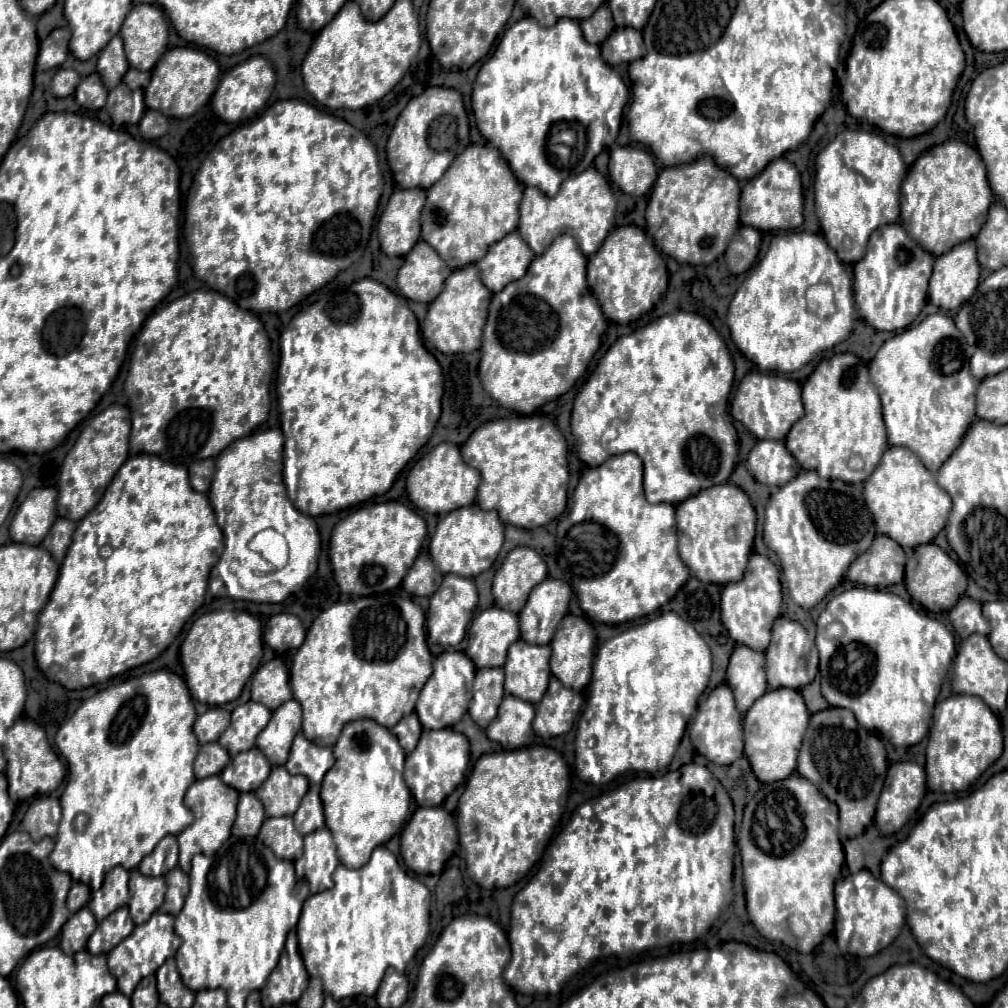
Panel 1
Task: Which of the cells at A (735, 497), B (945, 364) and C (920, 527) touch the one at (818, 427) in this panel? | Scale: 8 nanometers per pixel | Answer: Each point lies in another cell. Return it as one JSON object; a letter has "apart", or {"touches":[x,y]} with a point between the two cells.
{"A":"apart","B":{"touches":[880,402]},"C":{"touches":[876,465]}}

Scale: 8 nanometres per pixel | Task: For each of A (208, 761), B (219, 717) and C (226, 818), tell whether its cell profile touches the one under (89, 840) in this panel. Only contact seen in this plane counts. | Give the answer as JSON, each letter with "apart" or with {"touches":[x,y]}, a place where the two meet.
{"A":{"touches":[194,761]},"B":{"touches":[194,731]},"C":{"touches":[188,808]}}

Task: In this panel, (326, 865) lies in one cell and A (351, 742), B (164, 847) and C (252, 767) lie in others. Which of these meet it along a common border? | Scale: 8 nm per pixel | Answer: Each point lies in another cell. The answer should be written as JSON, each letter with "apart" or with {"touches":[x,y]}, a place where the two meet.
{"A":{"touches":[334,843]},"B":"apart","C":"apart"}

